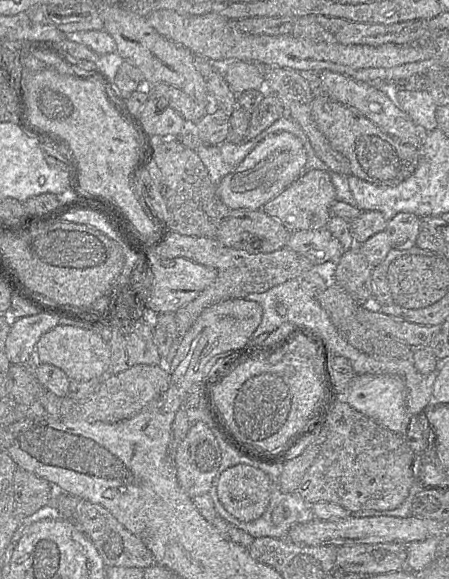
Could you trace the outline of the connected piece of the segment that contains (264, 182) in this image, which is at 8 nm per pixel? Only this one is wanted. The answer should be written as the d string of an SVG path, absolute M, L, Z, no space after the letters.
M279 132L259 142L238 167L224 176L217 196L230 209L259 210L289 187L304 171L307 154L302 141L290 132Z

